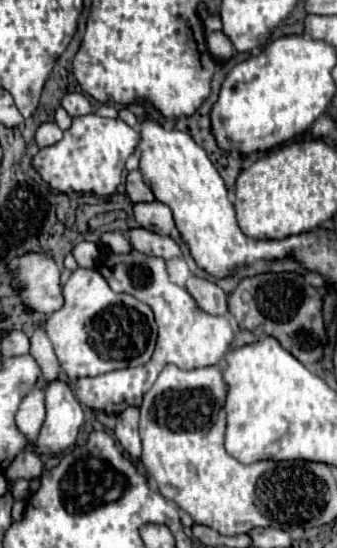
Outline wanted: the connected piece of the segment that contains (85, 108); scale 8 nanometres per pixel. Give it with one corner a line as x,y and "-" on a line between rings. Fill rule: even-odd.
72,92
72,94
66,94
62,98
62,108
70,114
70,116
84,116
84,114
90,114
92,112
92,104
90,100
80,94
80,92

